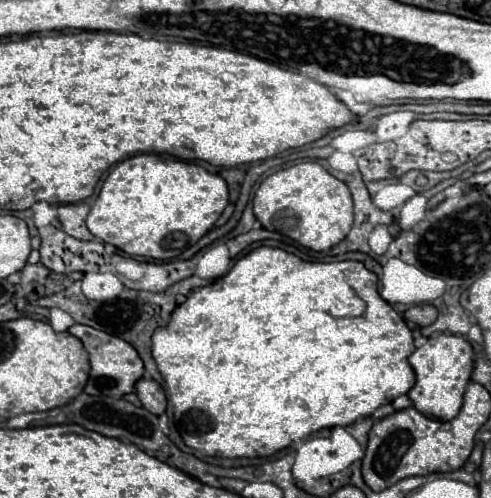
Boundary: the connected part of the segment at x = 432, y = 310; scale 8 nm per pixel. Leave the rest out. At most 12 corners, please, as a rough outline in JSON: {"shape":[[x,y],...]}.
{"shape":[[432,304],[412,306],[404,318],[428,326],[436,320],[438,310]]}

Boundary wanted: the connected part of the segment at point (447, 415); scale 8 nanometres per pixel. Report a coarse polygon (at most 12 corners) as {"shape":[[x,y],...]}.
{"shape":[[430,336],[408,362],[414,408],[458,416],[474,368],[464,336]]}

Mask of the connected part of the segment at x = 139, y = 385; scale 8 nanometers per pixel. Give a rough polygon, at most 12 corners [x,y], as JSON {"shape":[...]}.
{"shape":[[142,376],[136,394],[152,414],[166,410],[166,396],[156,380]]}

